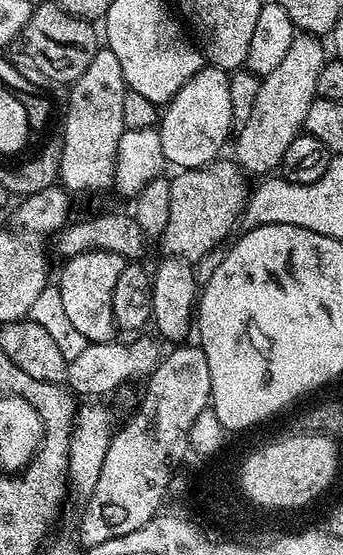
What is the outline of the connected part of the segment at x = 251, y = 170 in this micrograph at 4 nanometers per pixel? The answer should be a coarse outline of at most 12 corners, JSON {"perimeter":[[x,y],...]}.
{"perimeter":[[311,34],[261,79],[235,137],[249,177],[275,173],[301,135],[326,61]]}

